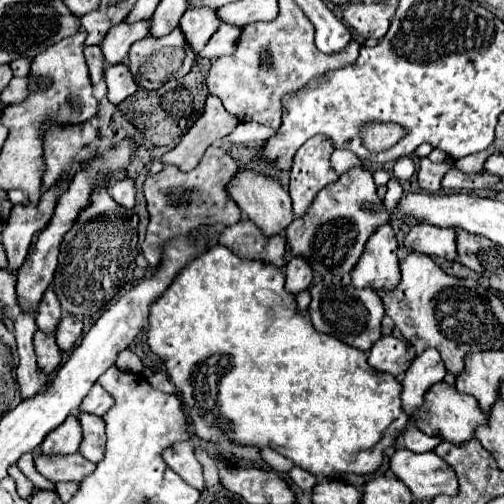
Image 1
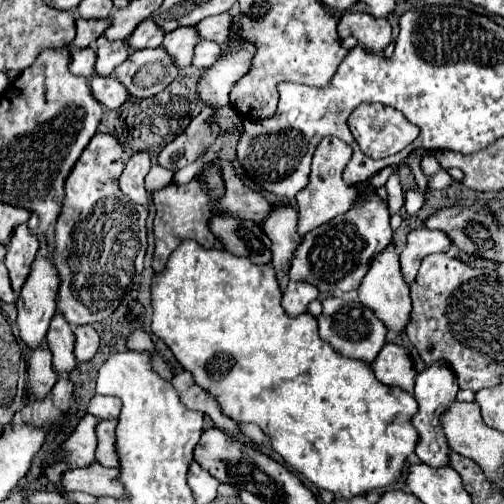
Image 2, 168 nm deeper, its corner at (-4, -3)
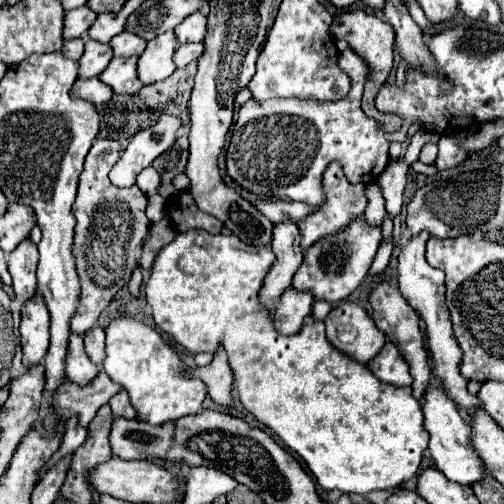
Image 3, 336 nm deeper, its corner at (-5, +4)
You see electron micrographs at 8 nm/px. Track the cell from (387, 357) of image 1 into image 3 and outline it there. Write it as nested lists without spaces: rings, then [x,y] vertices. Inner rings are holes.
[[[386,342],[382,352],[368,362],[370,372],[386,382],[386,384],[394,384],[394,386],[410,386],[412,384],[412,376],[408,372],[408,364],[406,360],[402,360],[402,354],[398,352],[398,348],[392,342]]]

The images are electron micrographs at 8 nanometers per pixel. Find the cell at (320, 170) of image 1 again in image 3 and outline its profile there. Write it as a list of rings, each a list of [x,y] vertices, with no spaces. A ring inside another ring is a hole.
[[[330,164],[330,168],[326,170],[324,188],[326,188],[326,202],[322,204],[322,208],[318,208],[318,212],[314,212],[314,216],[308,216],[306,220],[302,220],[302,224],[298,224],[298,230],[300,230],[300,236],[302,236],[300,246],[304,250],[310,248],[320,238],[326,238],[330,234],[344,230],[354,218],[364,216],[364,210],[366,210],[366,204],[368,204],[366,194],[364,194],[366,186],[364,184],[350,184],[338,164]]]

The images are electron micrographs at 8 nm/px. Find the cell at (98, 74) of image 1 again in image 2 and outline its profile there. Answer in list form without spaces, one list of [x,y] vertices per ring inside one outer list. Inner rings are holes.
[[[91,47],[87,49],[75,49],[73,51],[73,59],[69,63],[69,69],[73,75],[77,77],[93,77],[95,75],[95,61],[97,61],[97,55]]]

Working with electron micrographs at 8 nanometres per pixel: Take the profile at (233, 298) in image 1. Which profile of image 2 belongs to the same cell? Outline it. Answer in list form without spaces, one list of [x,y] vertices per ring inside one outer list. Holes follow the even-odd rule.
[[[189,239],[189,241],[181,243],[181,247],[177,247],[173,257],[169,257],[165,271],[153,277],[151,293],[153,293],[153,297],[151,297],[153,299],[151,331],[173,351],[175,359],[183,365],[183,369],[191,371],[195,383],[199,387],[203,387],[217,401],[223,415],[227,415],[229,419],[233,419],[237,423],[259,425],[267,433],[271,447],[293,469],[303,473],[313,485],[317,485],[319,489],[327,489],[341,497],[355,497],[355,495],[363,495],[371,489],[377,489],[377,487],[387,487],[399,479],[405,459],[407,459],[407,455],[411,455],[415,451],[415,443],[419,439],[417,431],[411,427],[411,417],[417,413],[415,397],[411,393],[403,391],[401,387],[391,387],[391,385],[379,383],[367,363],[343,357],[329,343],[321,341],[317,335],[317,319],[313,315],[309,315],[309,313],[301,313],[297,317],[287,315],[281,307],[281,287],[279,287],[279,281],[277,281],[277,275],[275,275],[275,269],[271,263],[255,265],[255,263],[251,263],[249,257],[235,257],[235,255],[229,255],[229,251],[225,251],[225,249],[203,249]]]

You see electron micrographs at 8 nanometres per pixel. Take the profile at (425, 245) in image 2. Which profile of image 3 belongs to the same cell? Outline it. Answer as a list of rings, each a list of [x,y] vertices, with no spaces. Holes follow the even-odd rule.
[[[418,234],[416,238],[410,238],[402,248],[400,248],[400,258],[398,258],[398,288],[402,292],[402,296],[406,298],[406,302],[418,312],[418,316],[422,318],[422,322],[426,324],[426,336],[428,336],[428,346],[430,346],[430,356],[434,360],[434,374],[440,380],[442,388],[446,388],[446,394],[450,400],[454,400],[454,404],[458,406],[458,410],[464,416],[472,416],[480,402],[478,396],[470,394],[466,390],[468,380],[460,374],[460,362],[462,362],[462,348],[458,344],[458,340],[454,338],[452,332],[452,322],[450,322],[450,312],[446,308],[446,286],[445,273],[437,268],[432,268],[426,262],[426,242],[428,242],[428,234]]]

